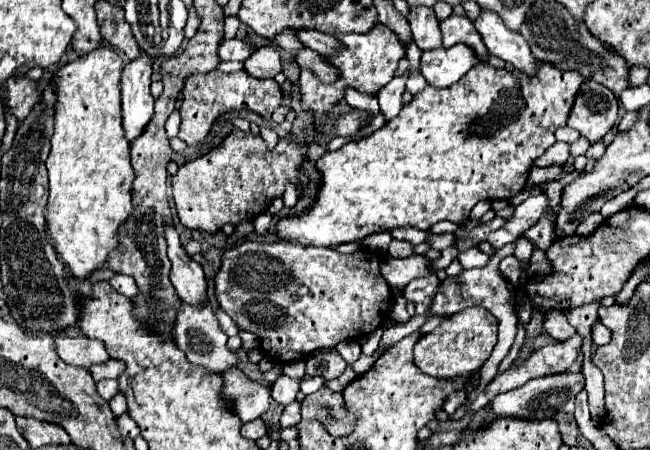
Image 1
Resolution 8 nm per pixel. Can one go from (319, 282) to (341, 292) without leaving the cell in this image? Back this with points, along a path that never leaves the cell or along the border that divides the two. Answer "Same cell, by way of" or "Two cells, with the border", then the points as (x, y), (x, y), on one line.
Same cell, by way of (330, 288)

